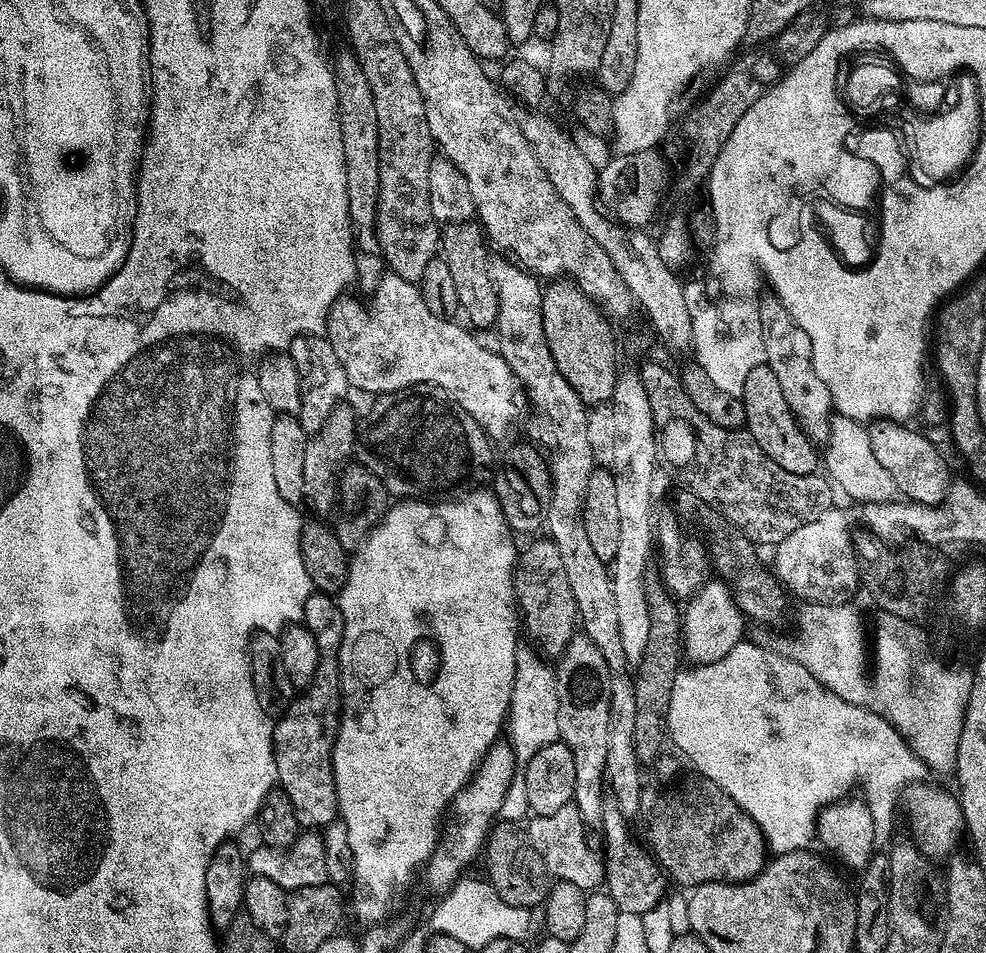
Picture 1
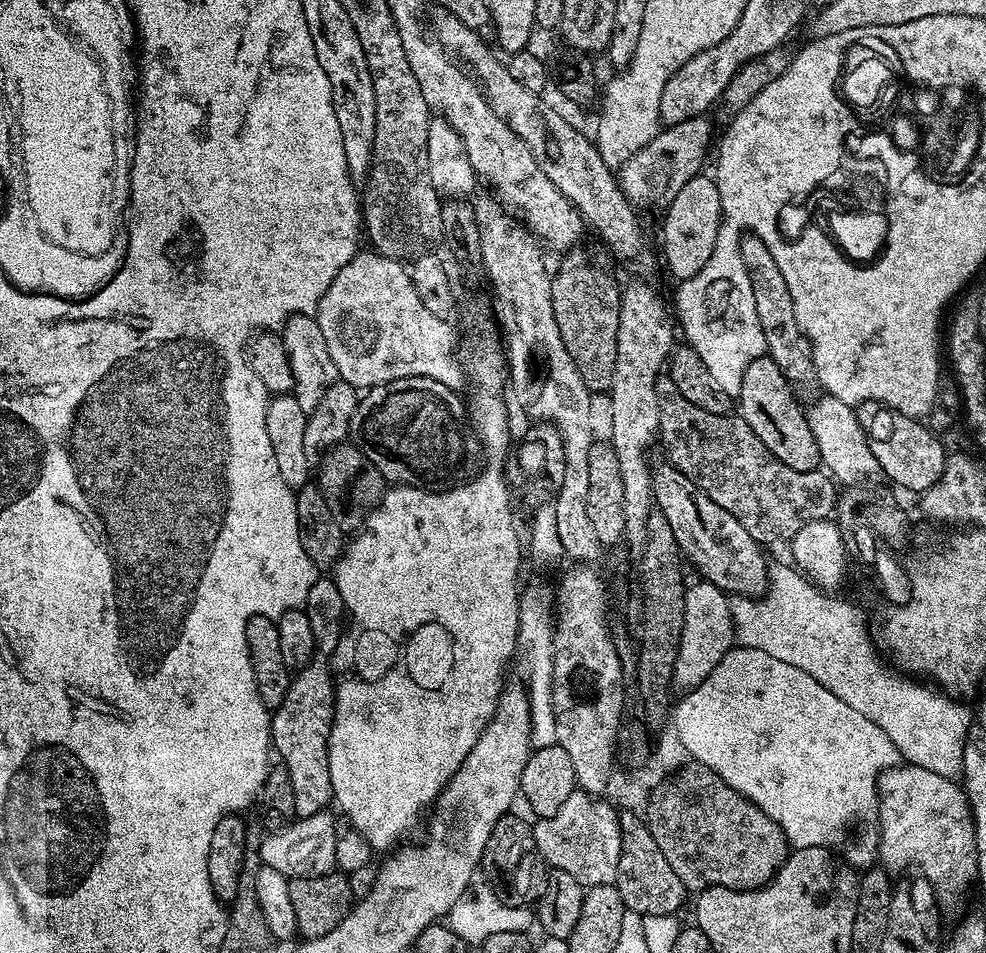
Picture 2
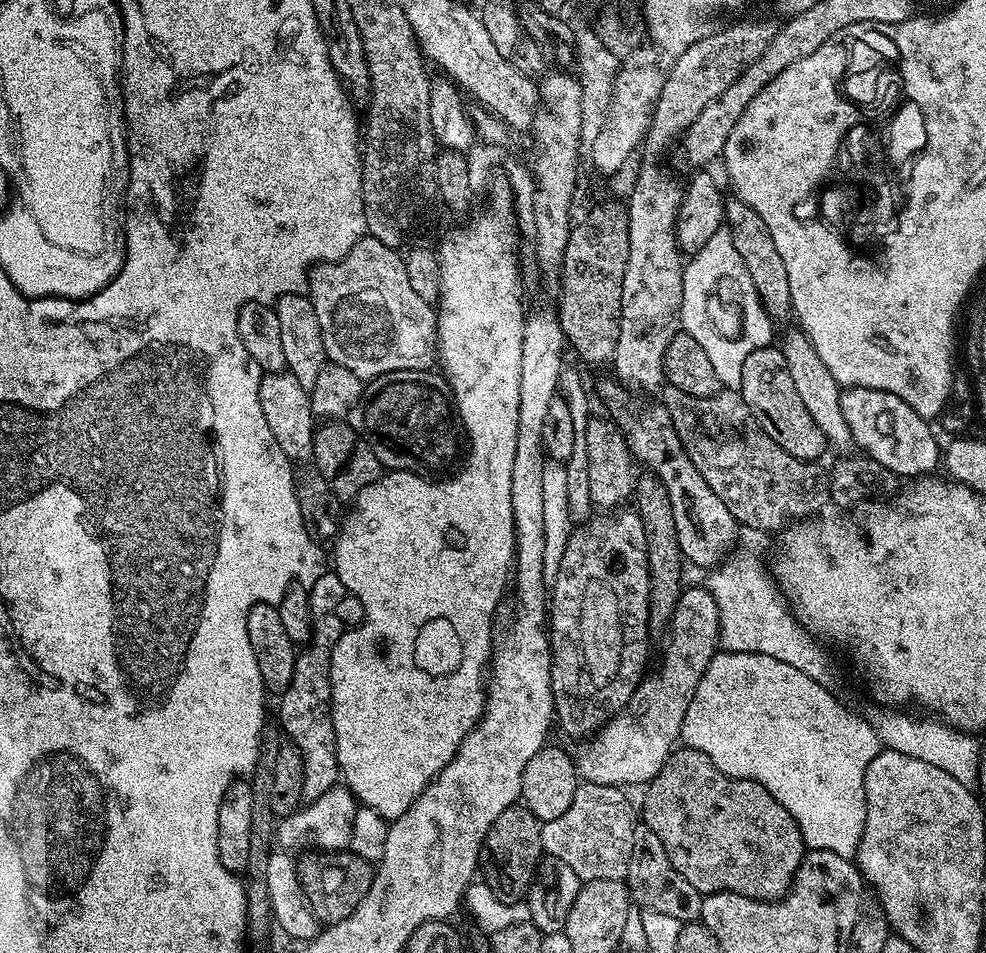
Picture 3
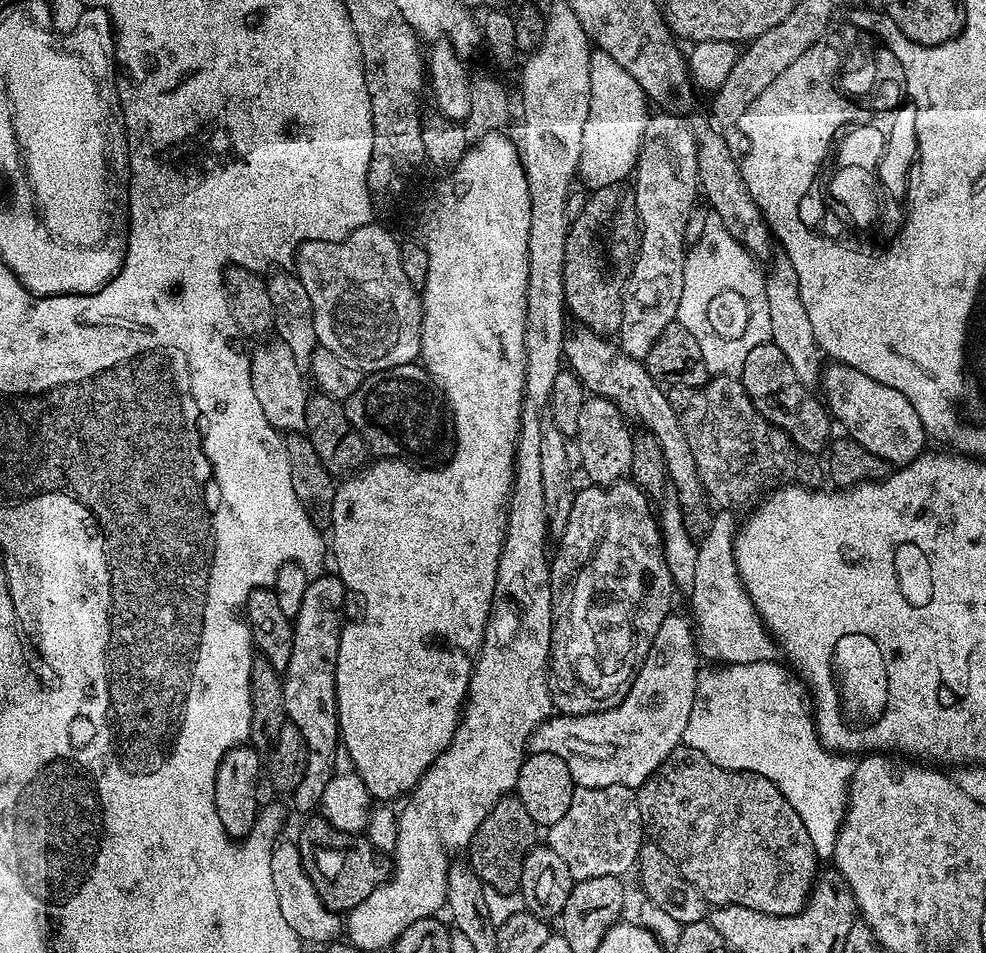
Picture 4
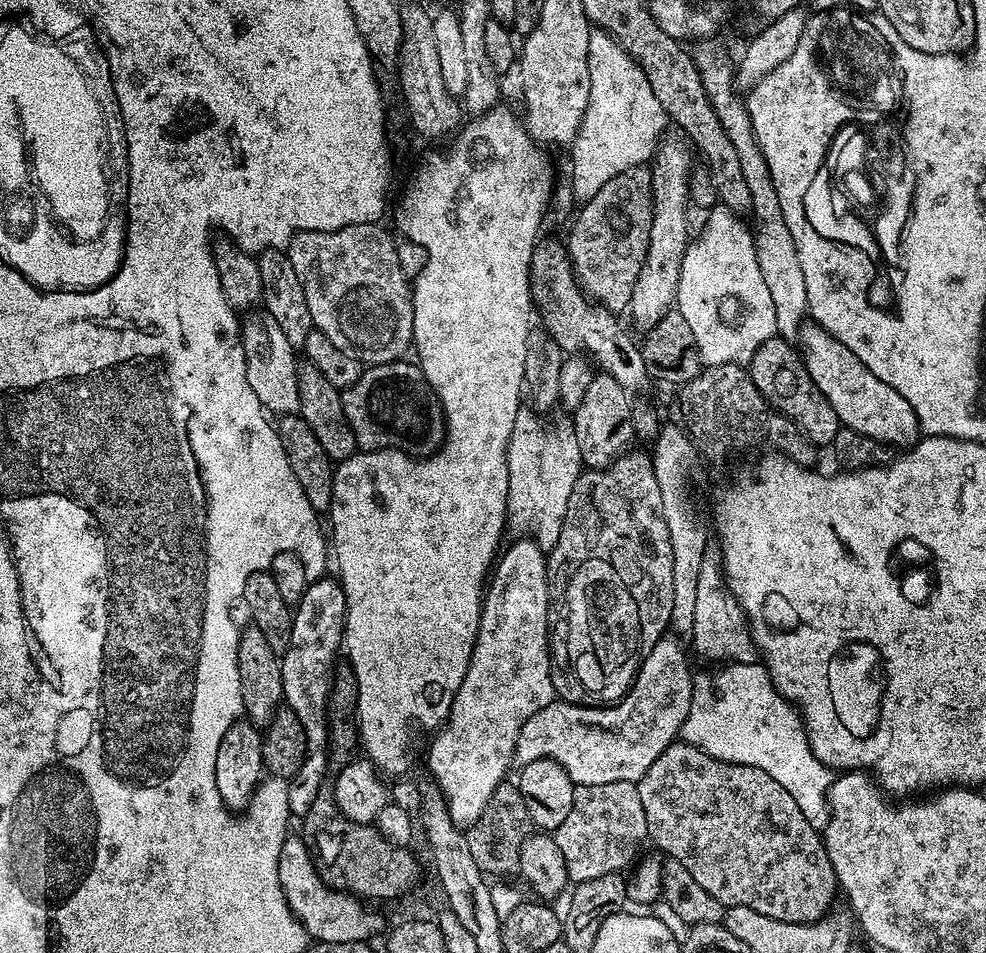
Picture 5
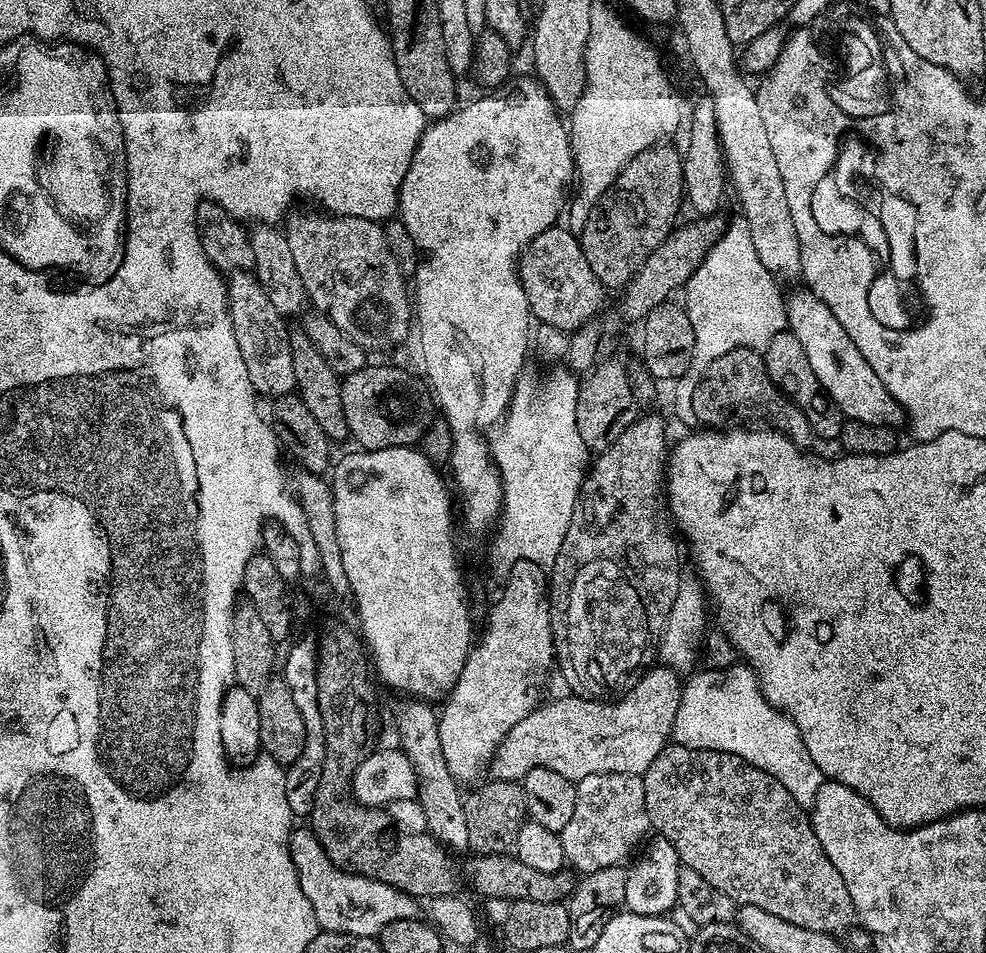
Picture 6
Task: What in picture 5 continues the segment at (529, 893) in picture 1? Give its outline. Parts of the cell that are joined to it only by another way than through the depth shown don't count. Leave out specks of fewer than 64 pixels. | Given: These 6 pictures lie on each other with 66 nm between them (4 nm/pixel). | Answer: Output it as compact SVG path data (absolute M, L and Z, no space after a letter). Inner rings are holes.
M511 782L502 783L494 794L490 794L490 802L486 802L482 814L467 829L471 857L489 877L508 878L511 872L512 875L519 873L522 842L526 842L533 831L530 810L526 810L526 801L522 799L519 787Z

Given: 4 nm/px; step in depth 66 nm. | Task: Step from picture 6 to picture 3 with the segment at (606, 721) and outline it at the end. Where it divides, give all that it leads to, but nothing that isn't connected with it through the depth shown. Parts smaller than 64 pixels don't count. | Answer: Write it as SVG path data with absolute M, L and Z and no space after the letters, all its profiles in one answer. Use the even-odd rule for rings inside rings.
M685 587L681 591L666 629L667 636L660 672L645 675L622 711L584 742L589 744L574 752L576 771L585 781L617 786L647 785L677 747L694 690L698 690L698 682L702 682L702 674L706 674L706 666L710 666L720 643L718 608L707 587Z

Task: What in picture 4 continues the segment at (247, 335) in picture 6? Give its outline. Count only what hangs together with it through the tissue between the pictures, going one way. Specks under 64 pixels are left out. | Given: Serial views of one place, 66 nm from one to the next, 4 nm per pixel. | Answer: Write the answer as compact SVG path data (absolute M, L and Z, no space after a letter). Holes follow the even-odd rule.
M268 338L257 344L260 345L250 352L250 382L262 406L262 414L266 414L266 422L270 422L270 426L274 426L281 434L303 433L310 388L302 365L294 360L289 346L284 345L280 339Z

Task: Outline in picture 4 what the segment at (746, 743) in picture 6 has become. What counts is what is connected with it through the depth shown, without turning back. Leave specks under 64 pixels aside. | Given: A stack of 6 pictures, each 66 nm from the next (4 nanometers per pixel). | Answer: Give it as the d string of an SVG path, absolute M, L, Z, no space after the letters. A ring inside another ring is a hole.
M767 660L709 667L712 669L709 672L707 669L697 679L694 710L690 710L683 743L694 750L702 750L702 754L718 766L732 772L759 772L774 782L778 790L788 797L790 806L798 810L806 826L806 834L810 834L810 842L814 842L817 857L832 858L836 854L840 828L844 825L844 813L848 810L848 787L852 784L854 760L851 755L837 754L825 748L816 732L814 708L804 681L795 671L781 664Z

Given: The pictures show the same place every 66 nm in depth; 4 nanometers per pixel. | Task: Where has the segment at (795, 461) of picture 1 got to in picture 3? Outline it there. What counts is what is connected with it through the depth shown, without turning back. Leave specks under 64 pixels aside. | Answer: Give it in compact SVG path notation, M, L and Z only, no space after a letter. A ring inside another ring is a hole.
M779 347L759 348L746 357L746 362L742 362L742 382L738 391L758 426L762 426L765 434L778 442L788 456L816 462L824 451L829 451L828 440L806 410Z

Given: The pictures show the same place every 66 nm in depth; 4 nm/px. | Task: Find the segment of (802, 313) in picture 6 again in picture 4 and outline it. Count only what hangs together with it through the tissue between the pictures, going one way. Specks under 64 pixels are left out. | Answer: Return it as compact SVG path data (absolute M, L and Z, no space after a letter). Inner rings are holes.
M832 362L823 369L823 401L835 423L845 428L847 439L866 446L872 454L878 454L894 466L909 464L920 453L925 451L926 433L918 410L910 406L906 394L894 390L894 386L882 386L870 374L854 370L850 366Z

